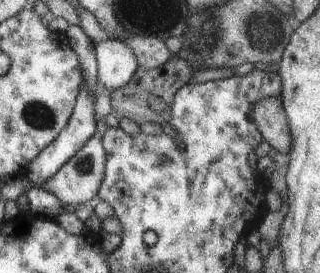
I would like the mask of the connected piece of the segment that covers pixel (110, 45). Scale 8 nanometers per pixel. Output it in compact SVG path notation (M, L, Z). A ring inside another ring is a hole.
M109 38L96 46L97 77L99 86L115 90L125 83L138 70L137 57L129 45L121 38Z

